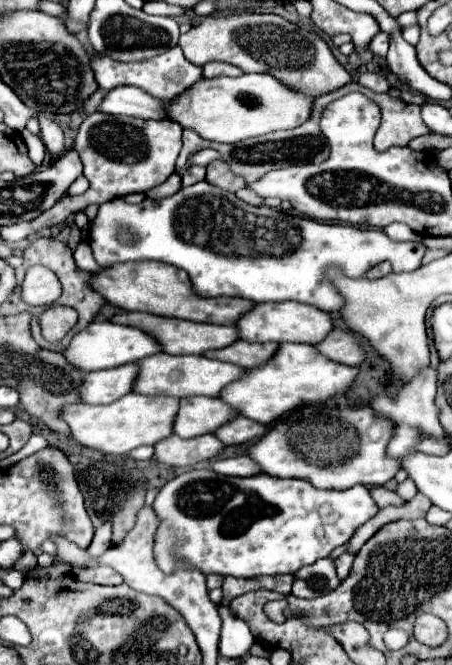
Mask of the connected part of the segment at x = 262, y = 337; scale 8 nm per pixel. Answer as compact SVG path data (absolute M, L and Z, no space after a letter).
M283 301L283 303L259 303L255 309L251 309L251 313L247 313L247 317L241 317L235 325L239 325L239 333L243 333L241 339L247 339L247 341L275 341L275 343L287 341L287 343L317 345L333 331L333 317L327 311L321 311L313 305L305 305L297 301Z

